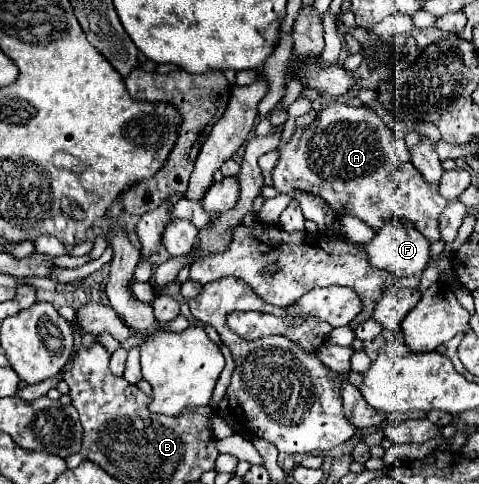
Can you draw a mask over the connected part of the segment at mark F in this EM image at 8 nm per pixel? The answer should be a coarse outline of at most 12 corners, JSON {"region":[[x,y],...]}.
{"region":[[391,220],[369,242],[373,266],[417,276],[431,242],[411,222]]}

